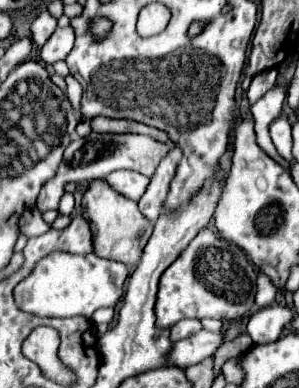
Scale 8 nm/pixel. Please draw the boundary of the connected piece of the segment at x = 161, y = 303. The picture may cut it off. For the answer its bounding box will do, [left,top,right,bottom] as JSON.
[156,227,256,329]

